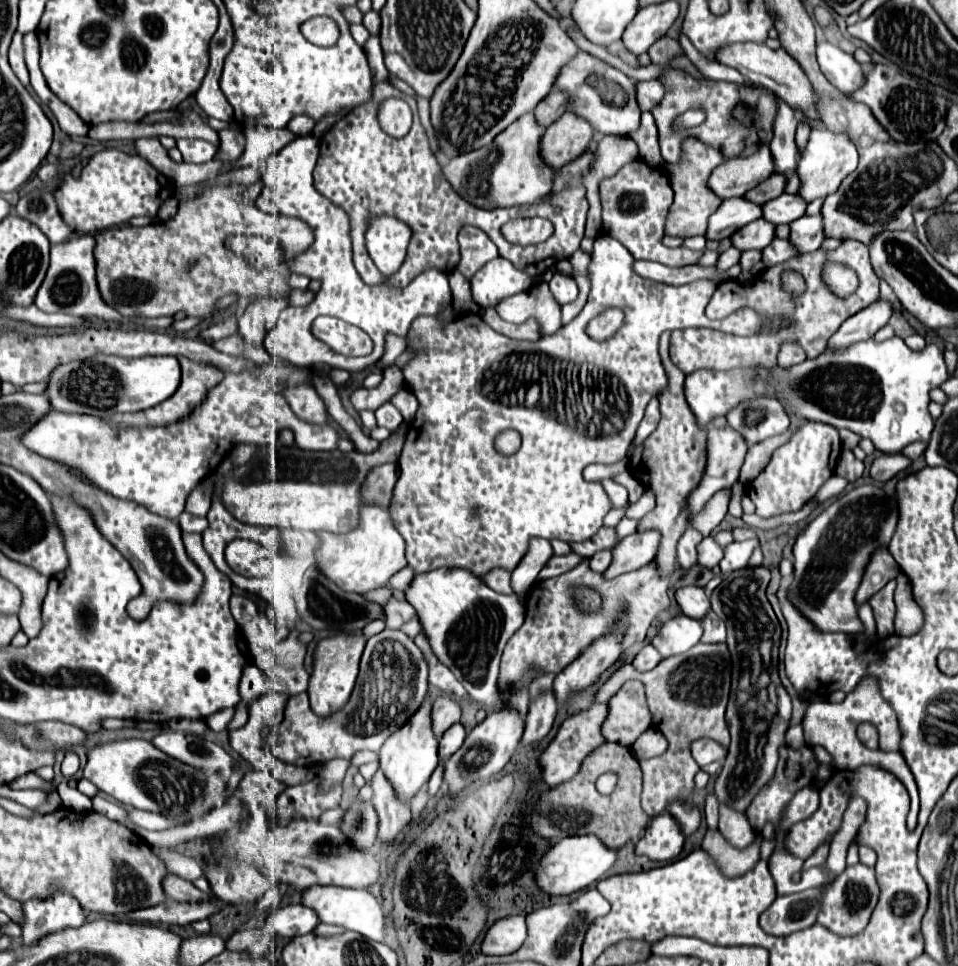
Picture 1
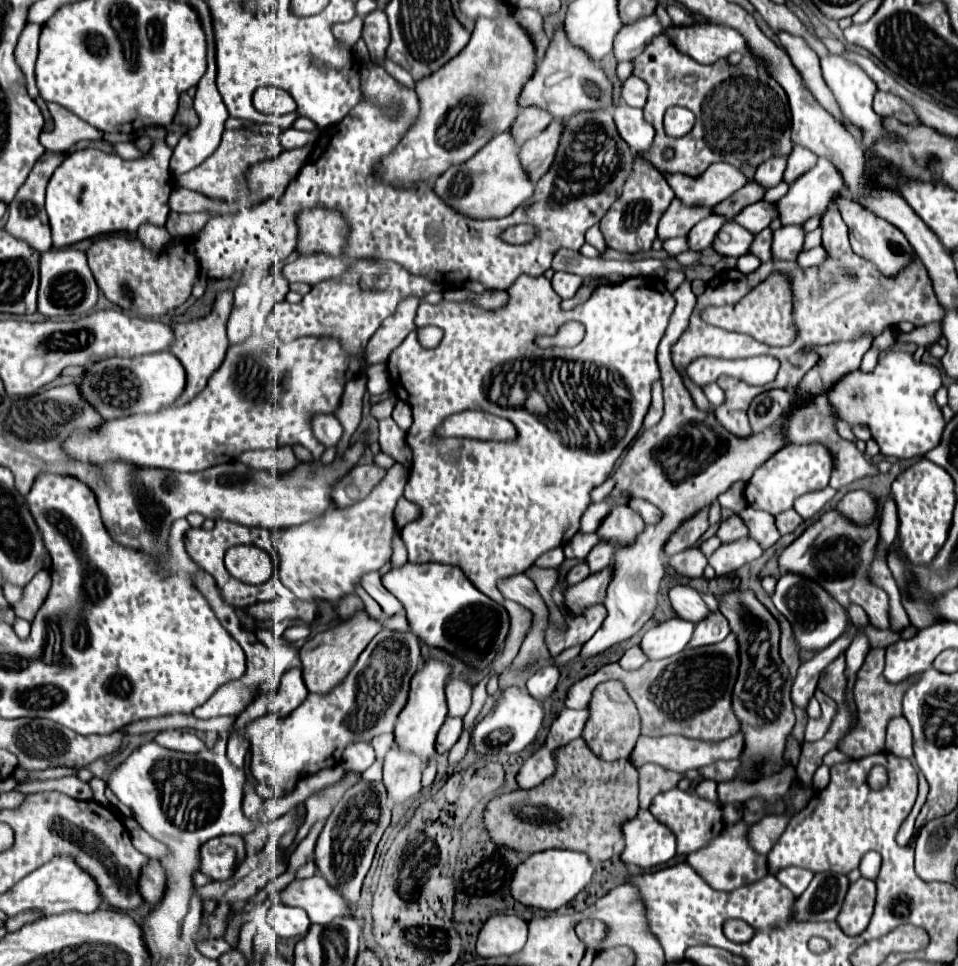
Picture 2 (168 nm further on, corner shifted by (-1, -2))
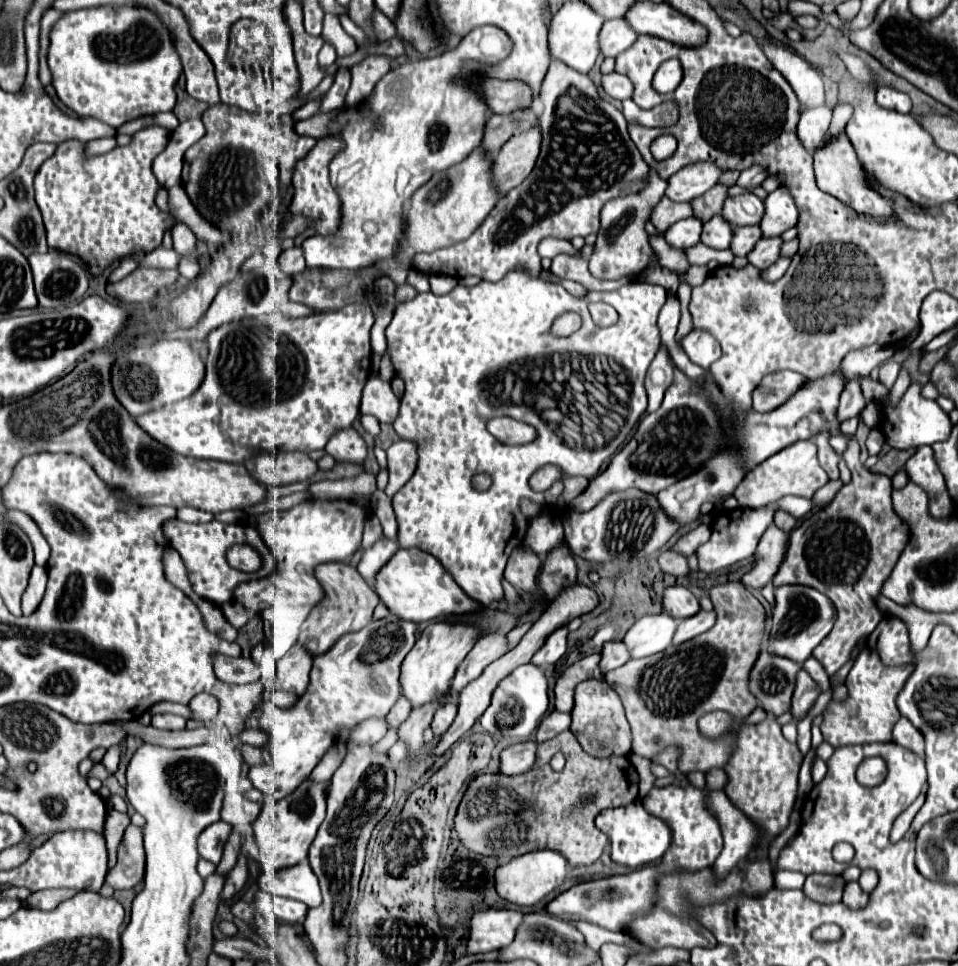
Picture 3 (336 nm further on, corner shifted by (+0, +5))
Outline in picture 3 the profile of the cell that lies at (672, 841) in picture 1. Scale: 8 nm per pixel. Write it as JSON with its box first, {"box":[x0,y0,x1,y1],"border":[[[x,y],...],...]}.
{"box":[595,801,671,869],"border":[[[633,801],[625,807],[617,807],[617,809],[601,811],[595,819],[595,825],[611,841],[611,859],[615,863],[627,865],[631,869],[661,859],[665,855],[667,847],[671,845],[671,829],[667,827],[667,823],[661,821],[659,817],[653,817],[651,813],[647,813],[641,801]]]}

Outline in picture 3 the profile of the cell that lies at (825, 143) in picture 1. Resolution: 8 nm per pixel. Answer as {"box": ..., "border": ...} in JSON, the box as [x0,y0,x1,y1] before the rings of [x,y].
{"box":[759,187,799,237],"border":[[[779,187],[773,193],[769,193],[765,201],[765,215],[759,223],[763,237],[775,237],[783,231],[795,227],[799,221],[799,209],[793,201],[793,195],[789,193],[789,187]]]}

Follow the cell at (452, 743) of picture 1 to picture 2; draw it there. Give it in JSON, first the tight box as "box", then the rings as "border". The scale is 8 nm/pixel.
{"box":[436,718,462,754],"border":[[[446,718],[446,722],[442,724],[438,736],[436,736],[436,752],[444,754],[450,752],[450,748],[458,742],[462,732],[462,720],[460,718]]]}

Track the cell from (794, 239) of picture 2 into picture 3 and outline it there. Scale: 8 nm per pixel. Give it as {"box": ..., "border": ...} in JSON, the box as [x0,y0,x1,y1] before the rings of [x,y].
{"box":[747,237,783,269],"border":[[[767,237],[767,239],[761,239],[753,253],[747,255],[749,263],[755,265],[757,269],[767,269],[769,265],[773,265],[777,259],[779,259],[779,253],[781,253],[781,245],[783,245],[783,239],[781,237]]]}

